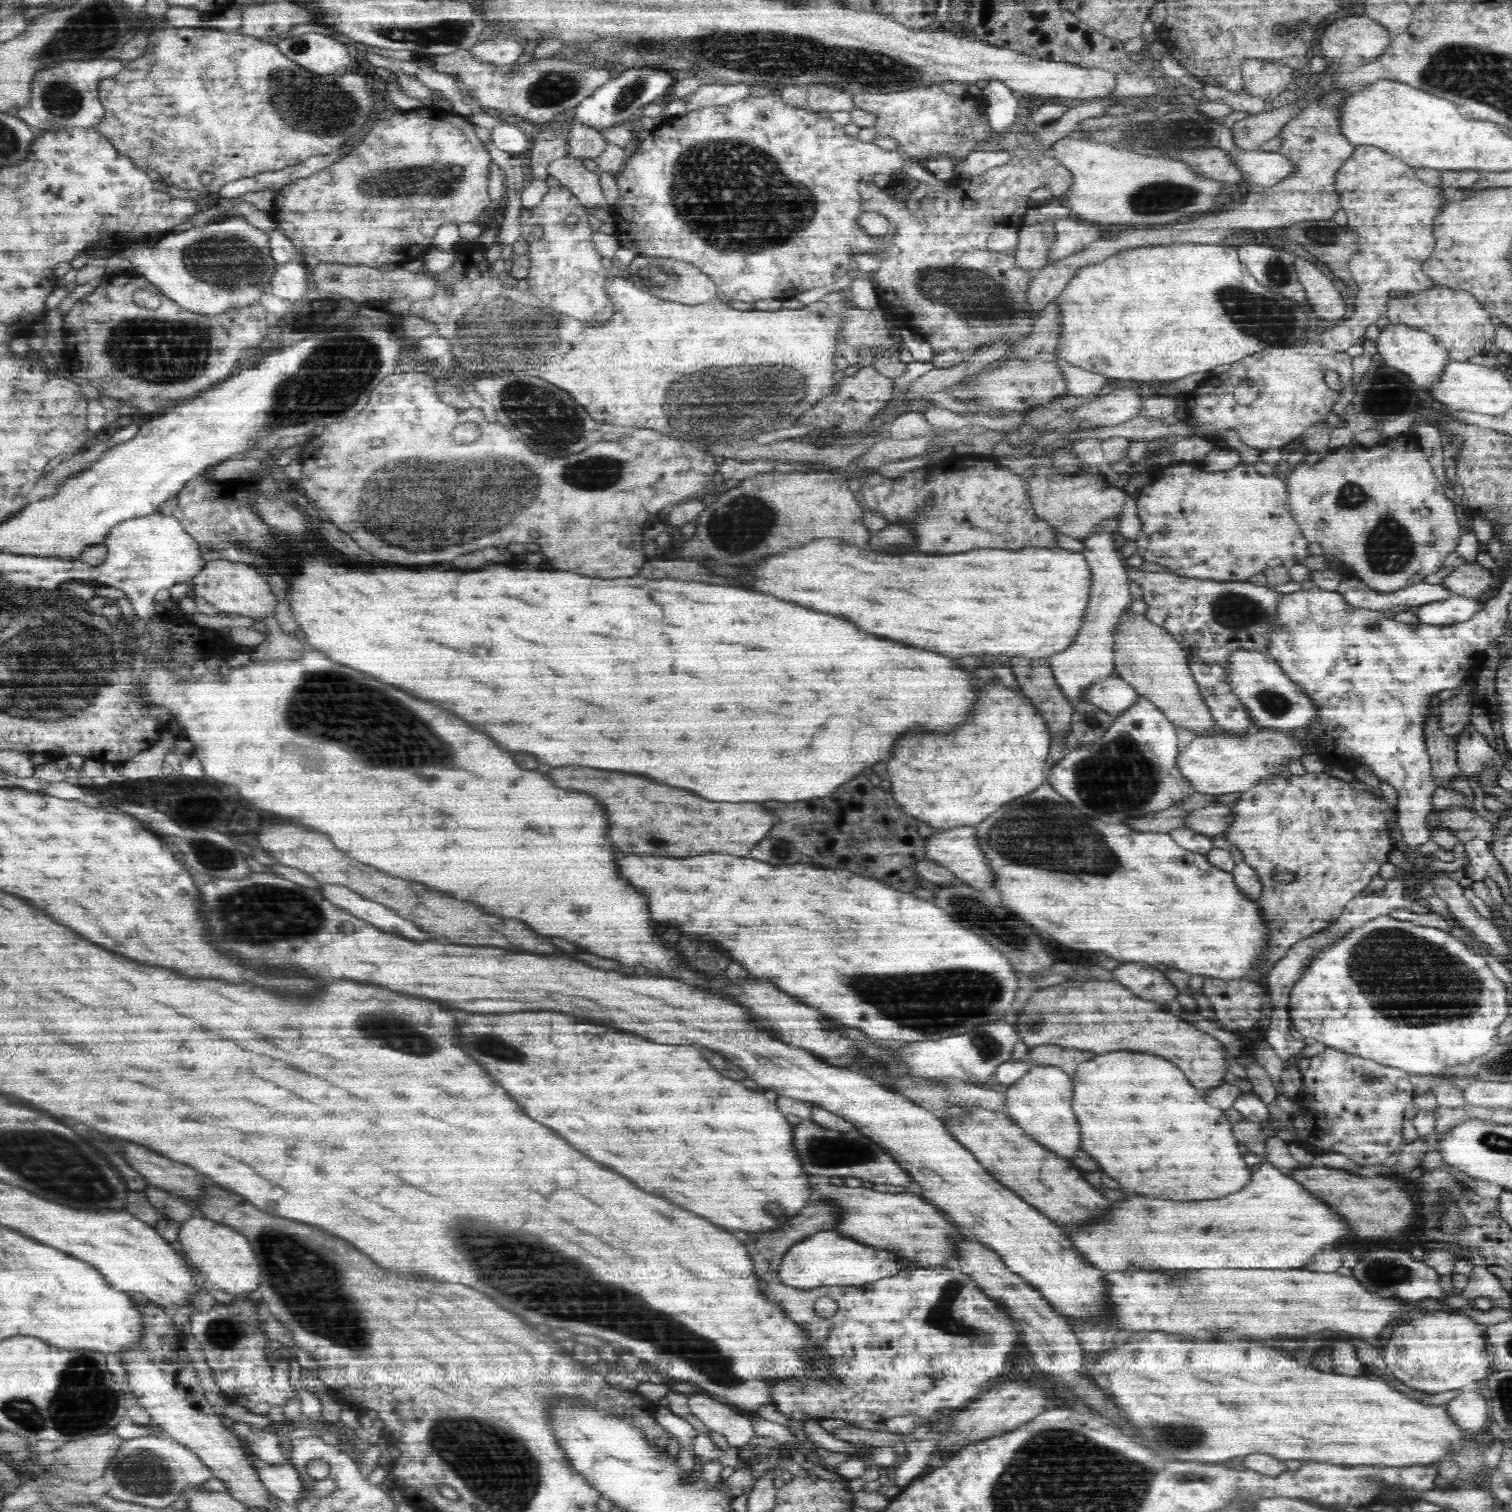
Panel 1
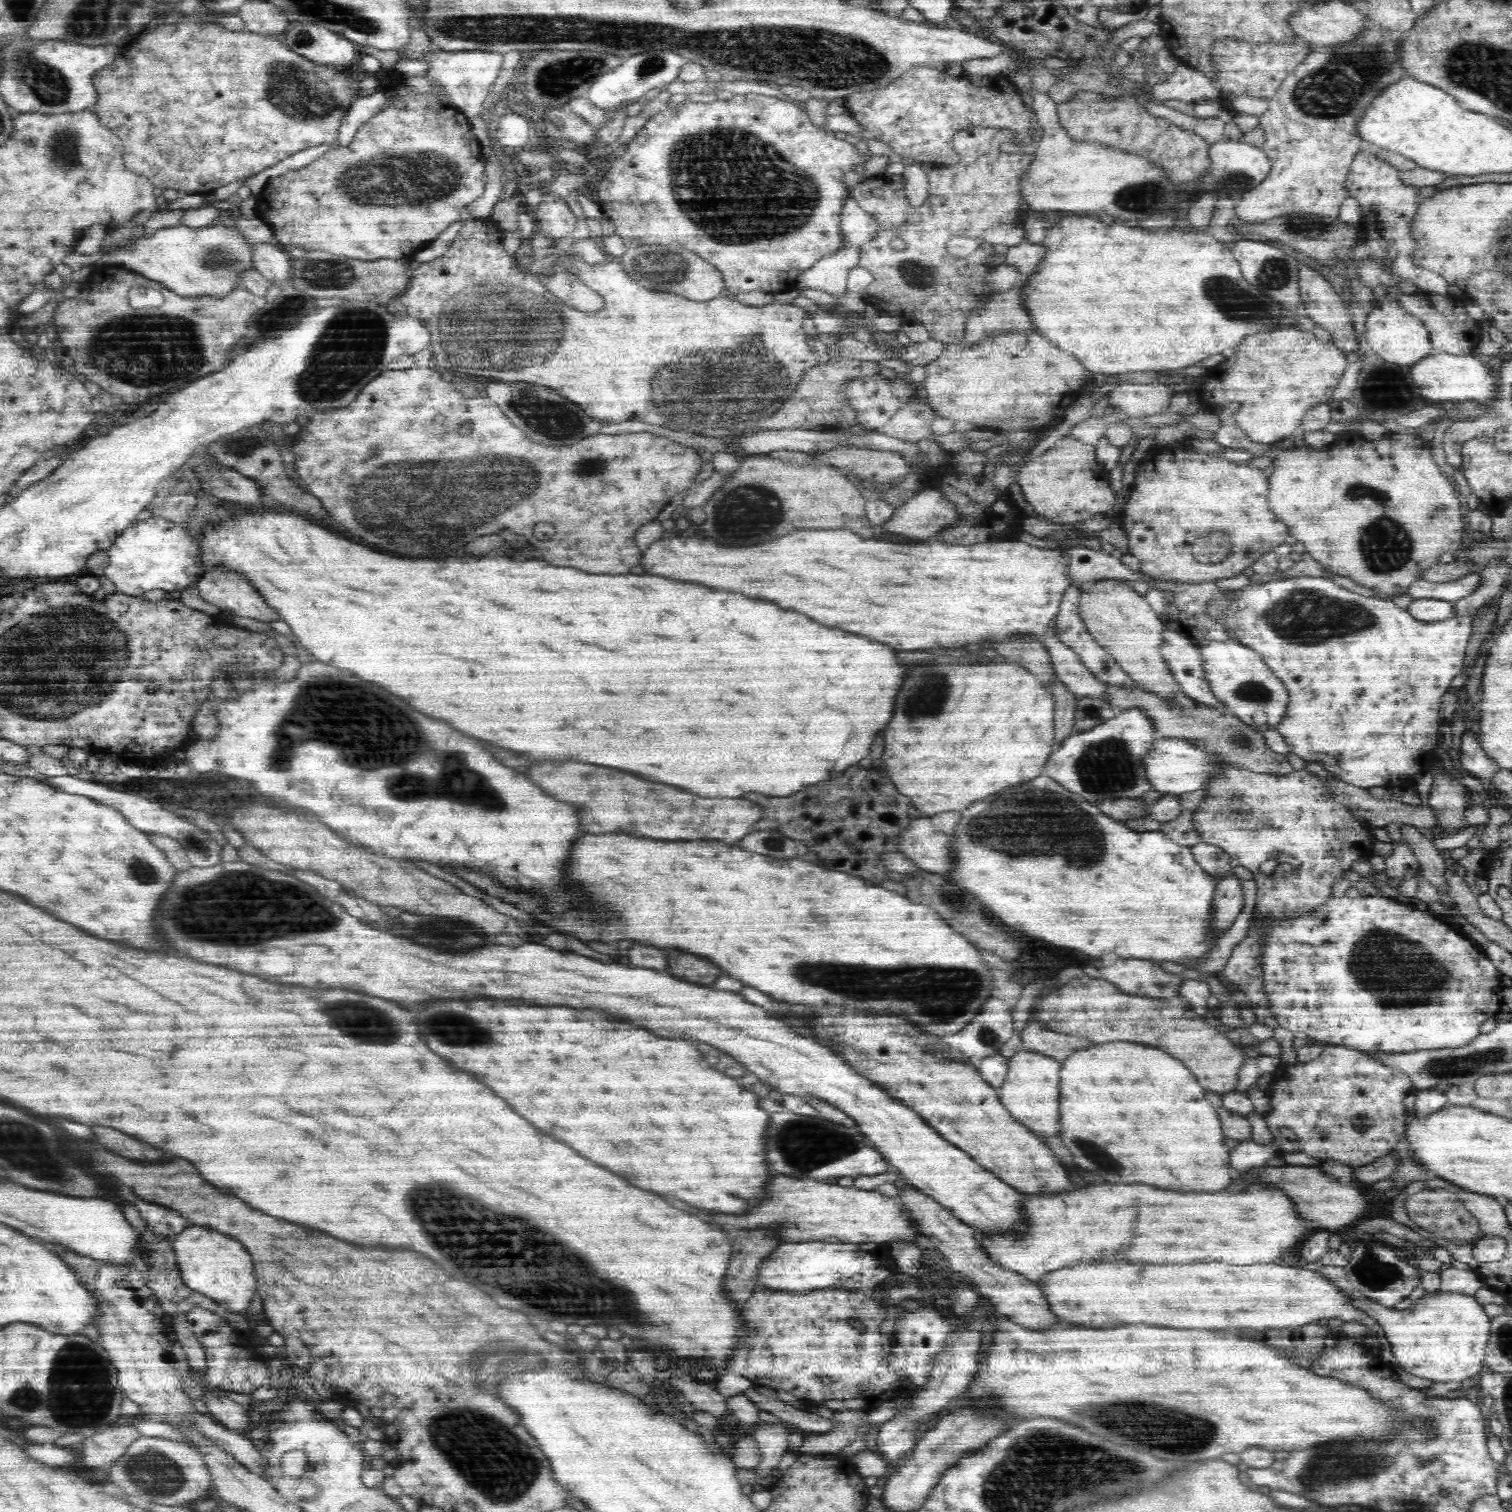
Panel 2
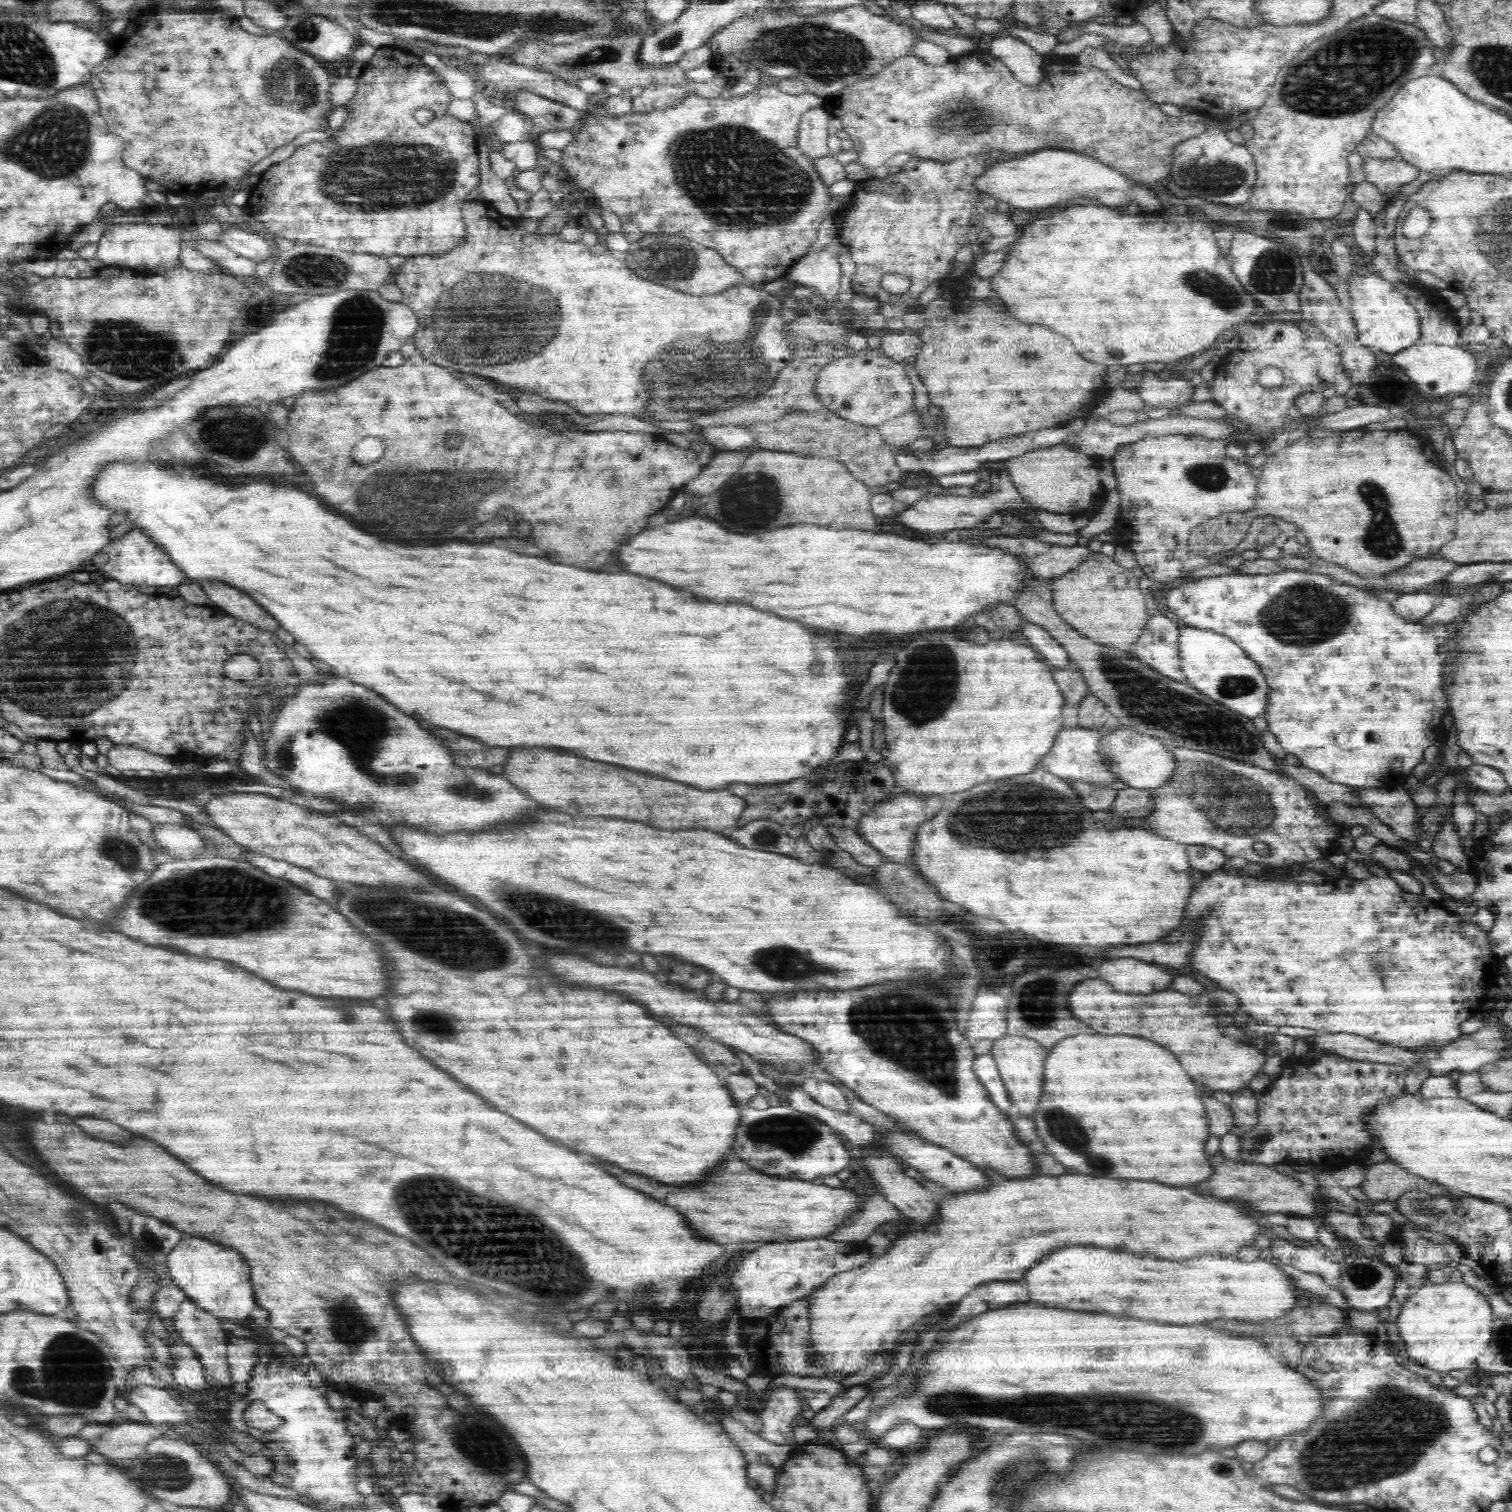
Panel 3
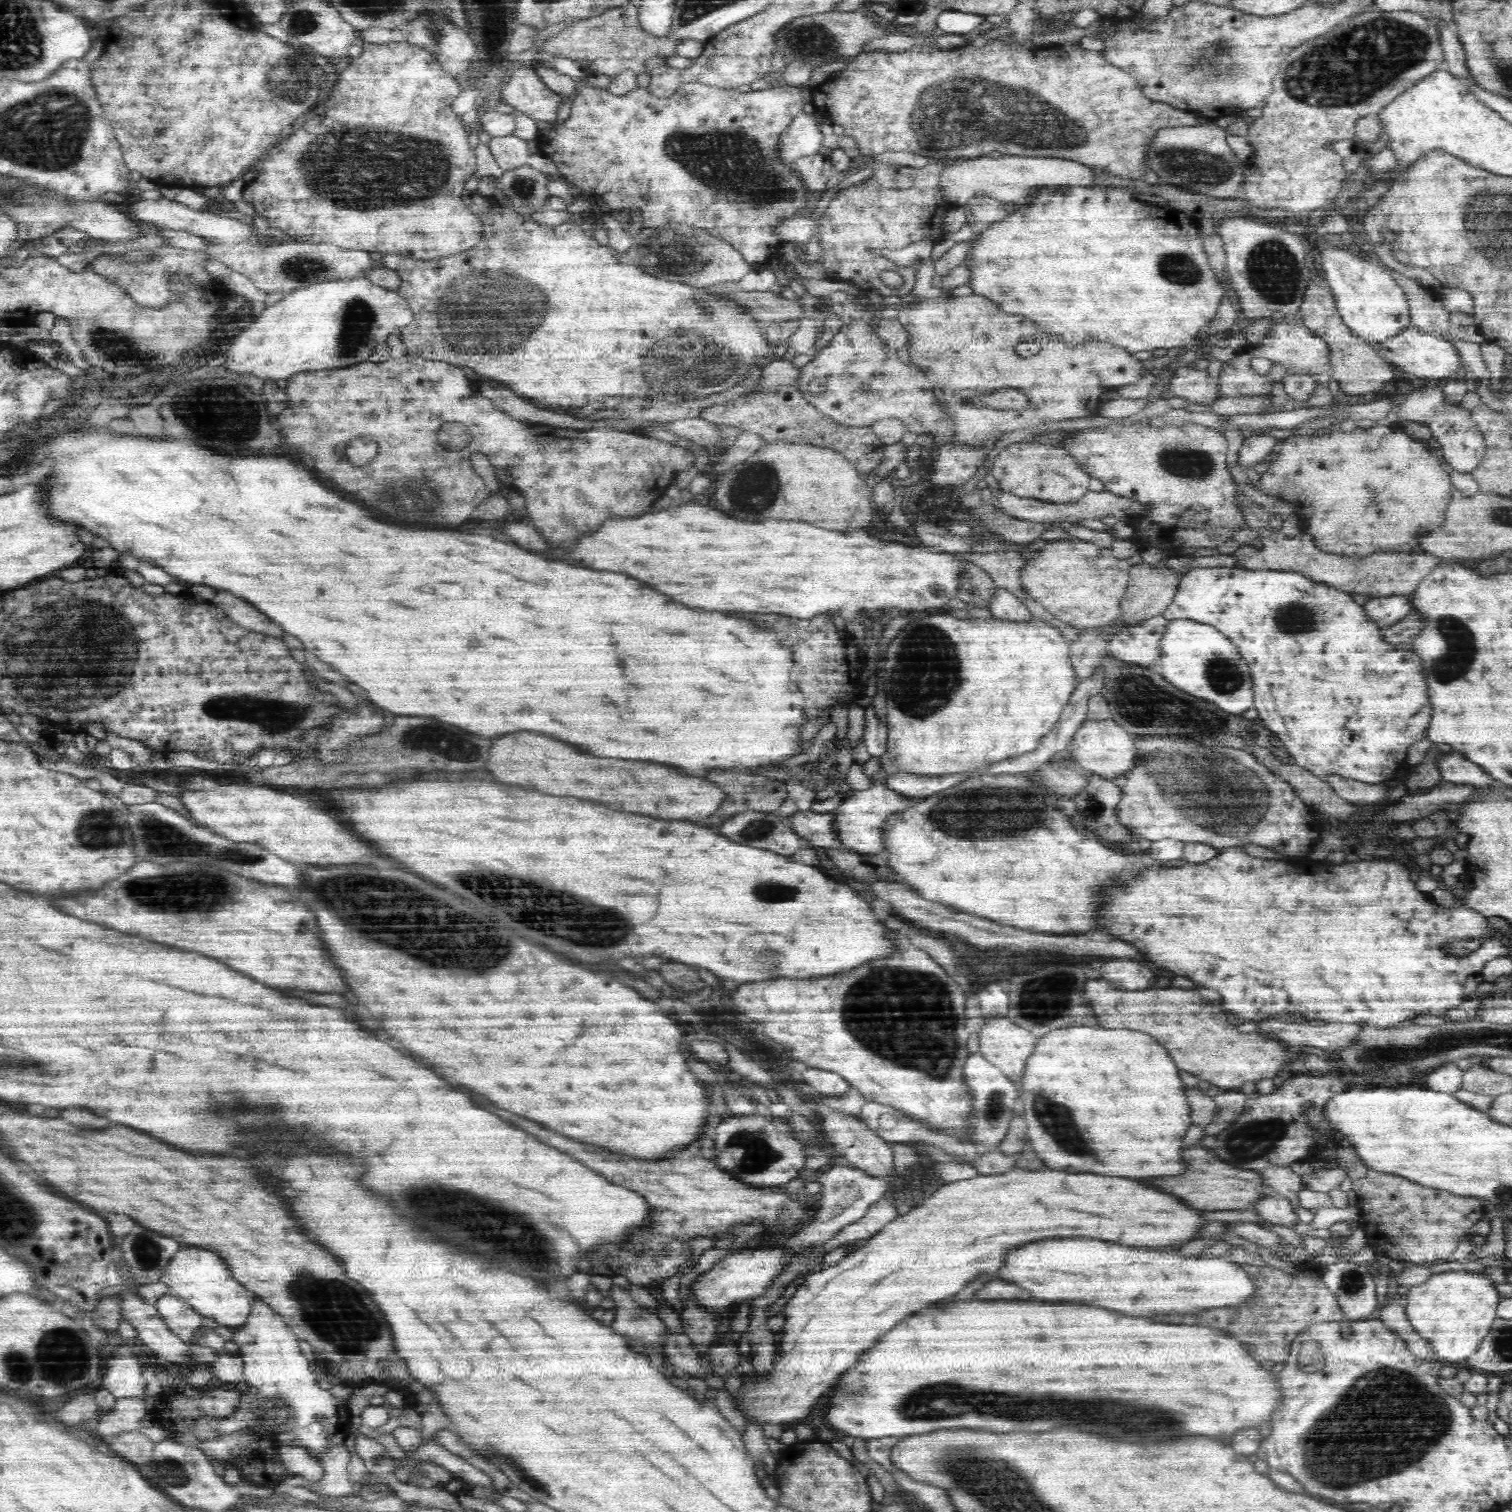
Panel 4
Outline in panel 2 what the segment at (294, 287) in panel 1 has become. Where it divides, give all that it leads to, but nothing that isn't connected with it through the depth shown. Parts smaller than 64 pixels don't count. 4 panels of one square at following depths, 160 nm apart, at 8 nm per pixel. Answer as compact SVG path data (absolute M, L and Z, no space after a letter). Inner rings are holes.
M275 242L250 244L250 261L270 282L285 287L290 270L290 256Z

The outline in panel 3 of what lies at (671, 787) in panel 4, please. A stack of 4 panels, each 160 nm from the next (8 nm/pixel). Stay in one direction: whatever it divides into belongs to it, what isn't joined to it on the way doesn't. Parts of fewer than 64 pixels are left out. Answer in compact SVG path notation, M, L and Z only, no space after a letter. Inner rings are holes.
M512 746L502 768L504 778L520 788L534 802L560 808L568 814L604 814L618 818L644 820L656 828L712 828L734 826L744 810L744 800L728 790L700 790L676 780L642 774L618 764L604 764L578 758L558 748Z

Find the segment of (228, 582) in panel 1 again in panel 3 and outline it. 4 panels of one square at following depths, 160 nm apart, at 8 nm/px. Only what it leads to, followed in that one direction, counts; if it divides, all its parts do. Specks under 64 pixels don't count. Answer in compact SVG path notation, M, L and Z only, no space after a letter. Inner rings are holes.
M198 582L198 584L212 598L213 606L224 610L227 615L242 619L260 630L276 632L280 628L278 620L268 616L246 594L234 590L226 584L208 584L208 582Z

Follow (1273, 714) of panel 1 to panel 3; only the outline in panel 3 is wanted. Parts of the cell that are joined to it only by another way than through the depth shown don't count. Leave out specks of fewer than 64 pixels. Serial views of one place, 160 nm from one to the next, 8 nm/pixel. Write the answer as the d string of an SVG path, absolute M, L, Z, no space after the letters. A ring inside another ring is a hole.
M1178 627L1178 657L1185 681L1198 692L1248 718L1264 714L1266 685L1260 666L1227 636L1204 628Z

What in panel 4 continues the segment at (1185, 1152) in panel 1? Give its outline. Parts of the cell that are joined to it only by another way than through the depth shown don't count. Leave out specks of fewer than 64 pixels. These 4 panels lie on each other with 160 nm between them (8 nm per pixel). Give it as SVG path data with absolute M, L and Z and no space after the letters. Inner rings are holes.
M1080 1024L1050 1030L1037 1038L1022 1068L1017 1088L1027 1138L1046 1168L1098 1172L1122 1178L1170 1176L1182 1170L1178 1150L1182 1146L1182 1134L1190 1126L1190 1108L1172 1058L1144 1032Z

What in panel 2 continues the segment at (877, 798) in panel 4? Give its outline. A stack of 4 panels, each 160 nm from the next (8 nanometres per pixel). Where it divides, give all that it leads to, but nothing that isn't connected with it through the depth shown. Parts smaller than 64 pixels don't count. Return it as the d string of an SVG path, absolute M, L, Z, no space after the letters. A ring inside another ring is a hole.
M948 810L934 816L920 816L898 838L899 853L902 853L916 868L943 876L948 872L948 834L956 826L960 812Z

